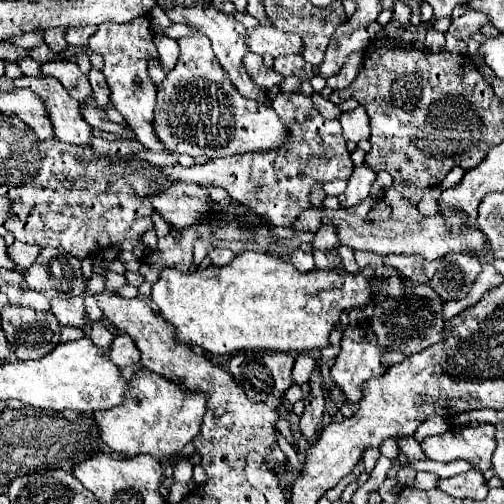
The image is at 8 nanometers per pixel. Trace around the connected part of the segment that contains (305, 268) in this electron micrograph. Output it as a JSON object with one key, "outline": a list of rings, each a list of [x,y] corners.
{"outline":[[[300,248],[294,250],[294,266],[302,272],[310,272],[314,270],[314,258],[312,258],[312,252],[302,252]]]}

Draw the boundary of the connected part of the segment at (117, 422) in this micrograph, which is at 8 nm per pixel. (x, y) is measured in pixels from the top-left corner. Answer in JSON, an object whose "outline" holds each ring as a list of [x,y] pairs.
{"outline":[[[140,368],[128,382],[124,402],[112,410],[94,412],[94,420],[100,426],[102,440],[124,456],[148,454],[158,460],[180,452],[188,442],[200,434],[202,416],[206,412],[206,394],[194,394],[182,386],[168,382],[164,376],[154,374],[148,368]]]}

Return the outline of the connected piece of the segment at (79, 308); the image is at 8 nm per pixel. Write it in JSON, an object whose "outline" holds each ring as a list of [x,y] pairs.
{"outline":[[[52,298],[50,300],[50,310],[60,320],[62,326],[82,328],[86,324],[84,304],[78,298]]]}

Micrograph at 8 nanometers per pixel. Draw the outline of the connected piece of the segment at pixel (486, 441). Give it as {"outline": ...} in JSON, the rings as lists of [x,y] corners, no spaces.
{"outline":[[[478,424],[474,428],[450,428],[446,434],[428,437],[422,442],[422,452],[426,454],[426,458],[438,462],[468,460],[480,472],[486,472],[490,468],[490,458],[494,450],[496,438],[492,424]]]}

